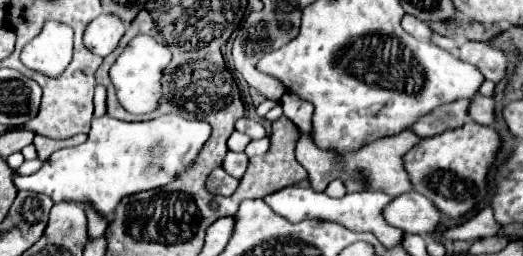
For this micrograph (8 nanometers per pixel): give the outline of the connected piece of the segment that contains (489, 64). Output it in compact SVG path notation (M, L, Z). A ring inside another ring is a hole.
M461 42L457 56L463 62L471 62L473 66L477 66L479 72L495 84L503 78L507 68L507 56L487 42Z

